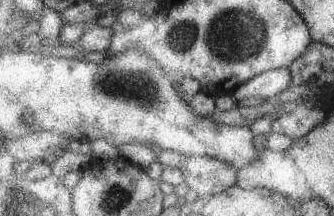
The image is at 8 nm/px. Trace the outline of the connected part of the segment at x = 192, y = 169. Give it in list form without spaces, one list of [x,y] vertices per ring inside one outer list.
[[[160,150],[157,162],[163,167],[164,164],[181,167],[184,170],[185,182],[199,196],[220,194],[224,190],[232,189],[239,181],[238,166],[214,156],[170,154],[168,150]]]

